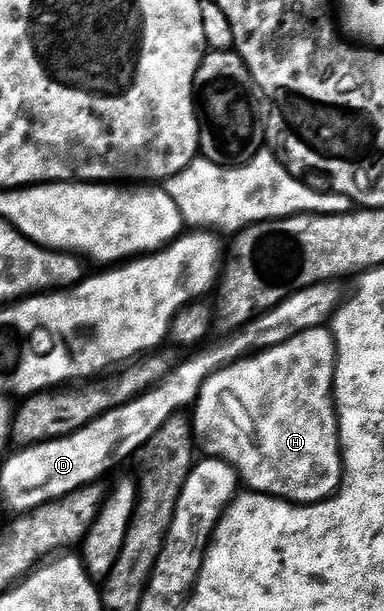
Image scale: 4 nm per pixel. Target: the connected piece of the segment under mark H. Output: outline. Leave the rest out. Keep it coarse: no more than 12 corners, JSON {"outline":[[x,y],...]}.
{"outline":[[328,326],[206,374],[206,456],[250,492],[330,498]]}

